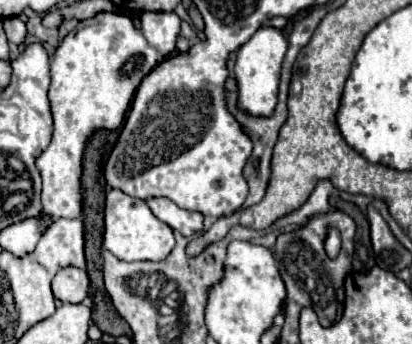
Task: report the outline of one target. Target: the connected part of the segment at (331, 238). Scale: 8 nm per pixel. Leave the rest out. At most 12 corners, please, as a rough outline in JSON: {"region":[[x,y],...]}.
{"region":[[329,230],[325,250],[331,258],[339,252],[339,232]]}

